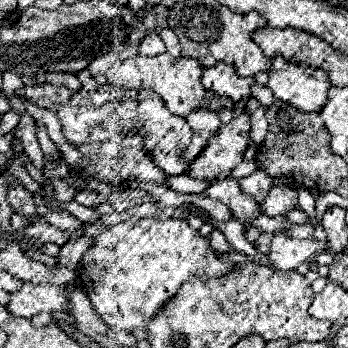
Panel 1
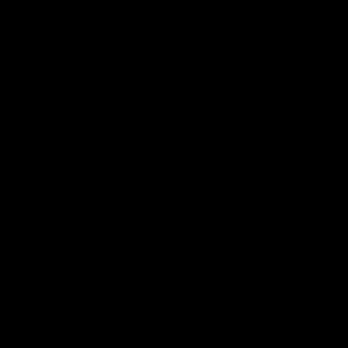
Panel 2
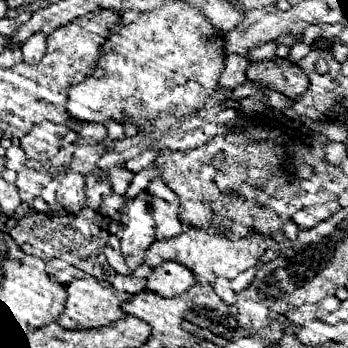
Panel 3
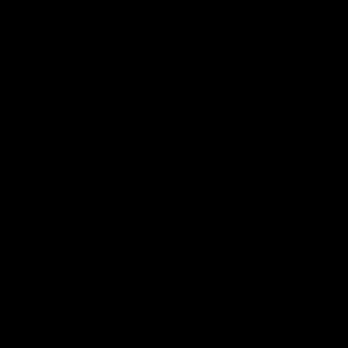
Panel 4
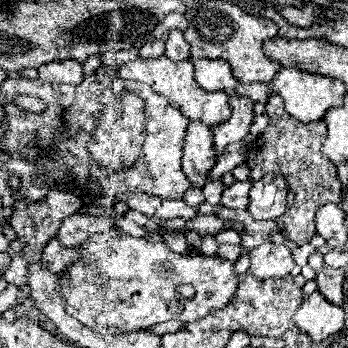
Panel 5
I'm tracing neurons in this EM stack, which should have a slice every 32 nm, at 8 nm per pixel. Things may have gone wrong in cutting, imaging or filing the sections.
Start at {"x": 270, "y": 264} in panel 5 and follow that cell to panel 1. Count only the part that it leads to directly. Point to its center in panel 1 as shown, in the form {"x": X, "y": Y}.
{"x": 287, "y": 252}

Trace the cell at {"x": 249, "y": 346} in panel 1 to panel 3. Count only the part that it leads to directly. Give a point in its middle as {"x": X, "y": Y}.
{"x": 33, "y": 49}

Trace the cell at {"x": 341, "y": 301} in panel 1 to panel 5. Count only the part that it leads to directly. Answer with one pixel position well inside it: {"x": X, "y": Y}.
{"x": 321, "y": 319}

